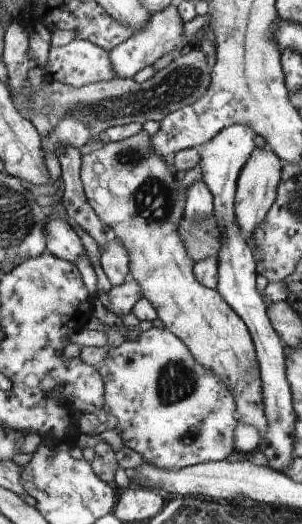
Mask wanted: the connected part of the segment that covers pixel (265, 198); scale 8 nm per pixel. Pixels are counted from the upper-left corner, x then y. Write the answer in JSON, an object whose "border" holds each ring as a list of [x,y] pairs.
{"border":[[[256,147],[250,160],[245,164],[238,179],[236,191],[236,219],[240,229],[251,237],[259,224],[267,217],[278,196],[278,187],[282,184],[282,171],[285,163],[273,151]]]}

